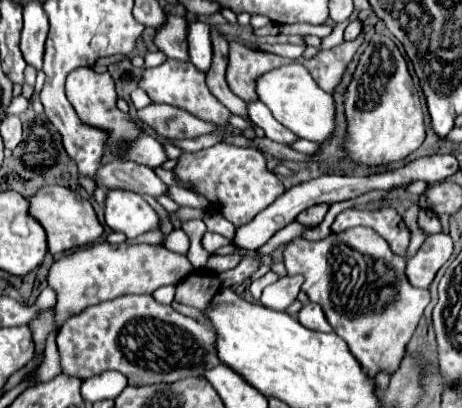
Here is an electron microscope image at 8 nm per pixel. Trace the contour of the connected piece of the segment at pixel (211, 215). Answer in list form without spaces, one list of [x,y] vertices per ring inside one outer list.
[[[208,209],[206,213],[204,213],[204,223],[206,223],[206,227],[208,227],[208,231],[212,231],[212,233],[218,233],[218,235],[222,235],[222,237],[226,237],[226,239],[234,239],[234,233],[236,233],[236,227],[230,223],[230,221],[226,221],[218,211],[214,211],[214,209]]]

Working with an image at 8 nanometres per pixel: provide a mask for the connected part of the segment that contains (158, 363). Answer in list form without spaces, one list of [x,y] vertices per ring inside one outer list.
[[[124,295],[114,301],[90,305],[82,313],[72,315],[58,329],[56,343],[64,373],[74,375],[78,379],[88,379],[96,373],[116,369],[126,375],[128,385],[154,385],[182,381],[188,377],[204,377],[208,369],[220,365],[220,359],[216,357],[216,333],[212,333],[206,323],[198,323],[196,319],[178,313],[170,305],[160,305],[158,301],[154,301],[152,295]]]

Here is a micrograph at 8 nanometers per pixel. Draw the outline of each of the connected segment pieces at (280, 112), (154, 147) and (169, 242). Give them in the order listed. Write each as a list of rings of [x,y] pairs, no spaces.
[[[290,63],[290,65],[272,69],[272,71],[264,73],[262,77],[258,77],[256,95],[258,95],[258,101],[262,101],[284,127],[288,127],[292,133],[296,133],[296,137],[302,137],[302,139],[308,139],[314,143],[322,143],[334,131],[334,101],[332,101],[330,93],[322,91],[316,85],[316,81],[310,77],[308,69],[300,63]]]
[[[140,135],[140,137],[136,137],[136,145],[132,145],[132,149],[126,149],[126,159],[154,169],[154,167],[160,167],[168,157],[166,157],[162,145],[154,137]]]
[[[179,228],[173,230],[172,233],[166,237],[164,245],[174,253],[185,255],[190,247],[190,240],[187,240],[187,235]]]

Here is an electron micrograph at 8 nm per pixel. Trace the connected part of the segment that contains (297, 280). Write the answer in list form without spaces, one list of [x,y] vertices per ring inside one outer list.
[[[300,275],[280,277],[276,283],[272,283],[264,289],[262,303],[270,309],[284,311],[288,305],[292,305],[296,301],[296,295],[300,293],[302,283],[304,283],[304,277],[300,277]]]

